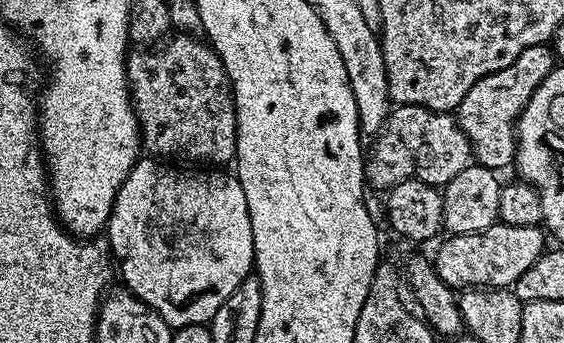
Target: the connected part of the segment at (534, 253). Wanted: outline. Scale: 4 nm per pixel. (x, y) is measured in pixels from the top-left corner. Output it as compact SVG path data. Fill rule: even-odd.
M497 222L490 229L482 229L478 233L466 233L465 235L448 235L445 243L437 249L434 254L434 266L438 277L445 285L453 289L471 289L473 287L499 287L501 289L511 288L538 261L538 257L546 250L546 235L540 227L530 225L506 225Z

